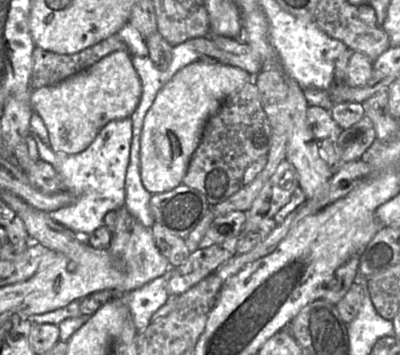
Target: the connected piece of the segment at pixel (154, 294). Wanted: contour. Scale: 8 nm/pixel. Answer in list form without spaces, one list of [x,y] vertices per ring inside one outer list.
[[[170,267],[162,276],[125,295],[126,304],[132,315],[136,330],[143,332],[151,324],[153,314],[168,300],[167,284],[174,267]]]

